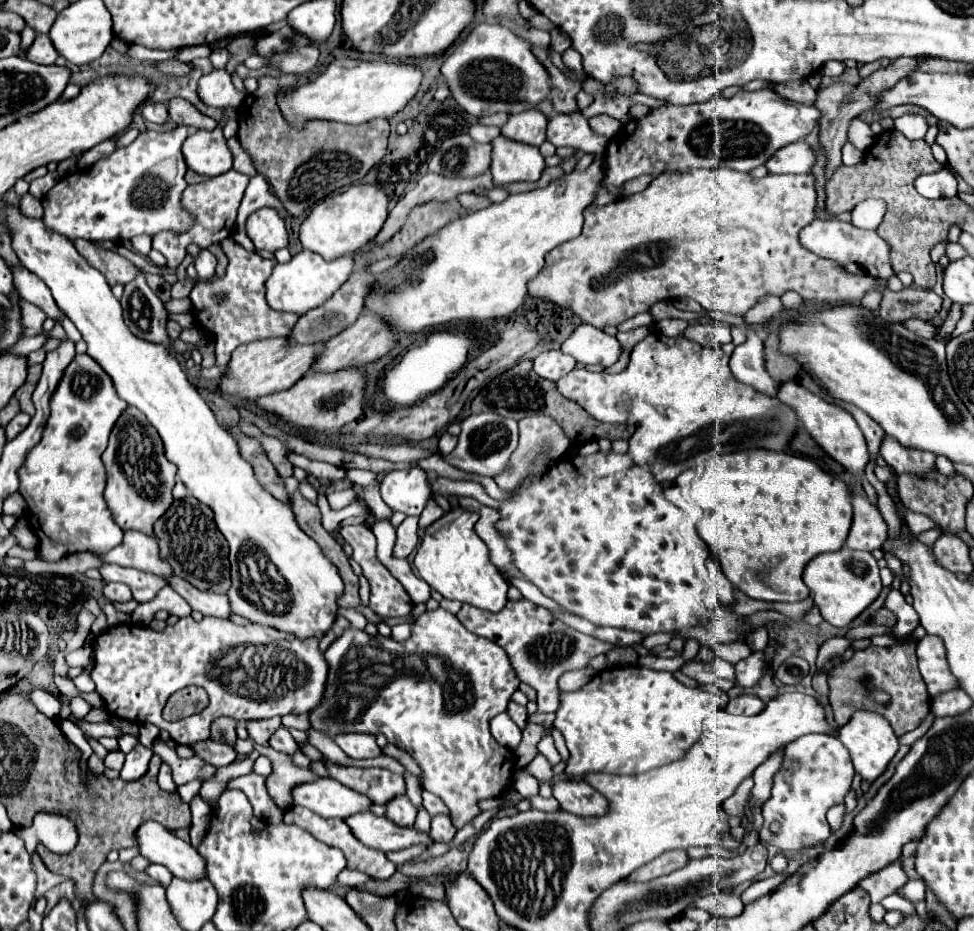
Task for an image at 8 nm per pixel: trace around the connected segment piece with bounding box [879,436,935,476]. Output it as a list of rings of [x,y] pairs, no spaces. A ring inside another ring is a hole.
[[[883,436],[879,452],[897,474],[911,472],[923,476],[935,466],[935,456],[931,456],[931,452],[915,452],[915,448],[903,448],[897,440],[891,440],[889,436]]]

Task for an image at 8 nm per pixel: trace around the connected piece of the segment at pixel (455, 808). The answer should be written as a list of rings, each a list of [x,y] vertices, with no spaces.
[[[437,608],[433,612],[423,612],[415,626],[413,626],[413,632],[407,640],[393,640],[393,638],[385,638],[381,634],[377,636],[369,636],[367,632],[363,630],[355,630],[355,628],[349,628],[345,630],[337,640],[333,640],[333,644],[327,648],[325,652],[325,660],[327,660],[327,666],[329,666],[329,674],[327,674],[327,688],[325,688],[325,694],[323,694],[323,700],[319,702],[319,708],[311,710],[309,712],[309,722],[311,722],[311,728],[321,732],[321,734],[327,734],[329,738],[335,738],[337,734],[343,734],[343,732],[363,732],[363,734],[371,734],[371,736],[377,736],[377,734],[383,734],[387,738],[389,744],[395,744],[399,746],[401,750],[405,750],[407,754],[411,754],[411,758],[421,766],[423,770],[423,780],[421,780],[421,786],[433,794],[437,794],[445,806],[451,810],[451,818],[453,818],[453,824],[455,828],[461,828],[463,824],[467,824],[469,820],[473,820],[481,810],[477,808],[477,802],[479,800],[485,800],[485,798],[497,798],[501,794],[505,794],[509,788],[511,788],[511,782],[513,782],[513,772],[515,772],[515,754],[509,750],[509,748],[503,748],[501,744],[495,742],[495,738],[491,736],[489,732],[489,720],[493,716],[497,716],[499,712],[505,712],[513,692],[517,690],[519,686],[519,678],[515,676],[515,670],[511,668],[509,660],[507,660],[507,654],[503,652],[503,648],[499,648],[495,642],[491,640],[485,640],[485,638],[479,638],[471,632],[467,632],[457,616],[445,612],[443,608]]]

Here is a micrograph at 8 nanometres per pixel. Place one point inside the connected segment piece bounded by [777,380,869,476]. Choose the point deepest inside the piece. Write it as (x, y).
(833, 428)

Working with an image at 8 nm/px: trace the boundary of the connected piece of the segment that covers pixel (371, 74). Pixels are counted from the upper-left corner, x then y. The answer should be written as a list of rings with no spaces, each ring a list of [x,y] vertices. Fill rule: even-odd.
[[[335,60],[327,70],[309,84],[279,96],[279,106],[287,122],[303,128],[307,120],[335,120],[345,124],[363,124],[373,118],[391,118],[403,110],[419,92],[423,72],[413,62],[367,62],[367,60]]]

